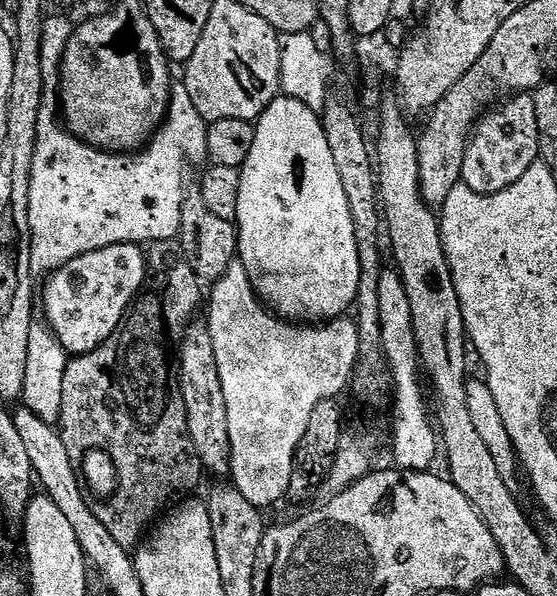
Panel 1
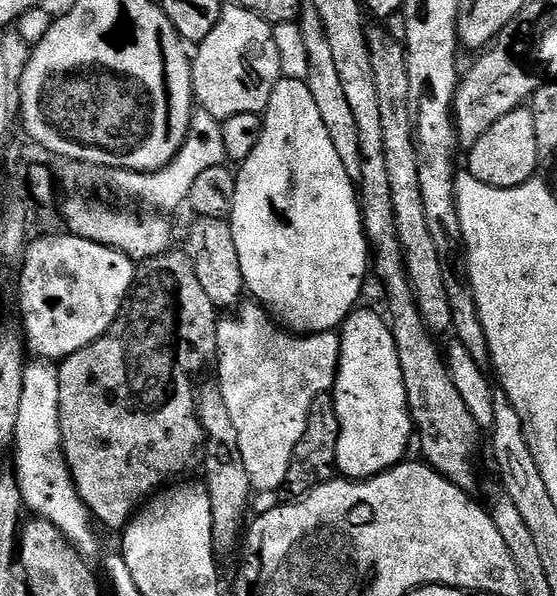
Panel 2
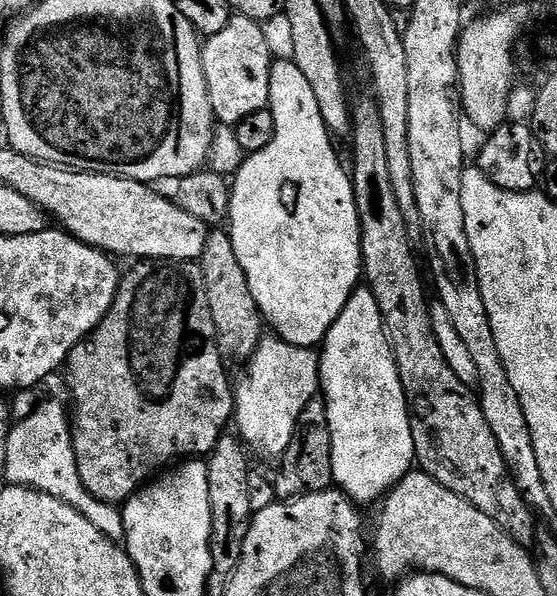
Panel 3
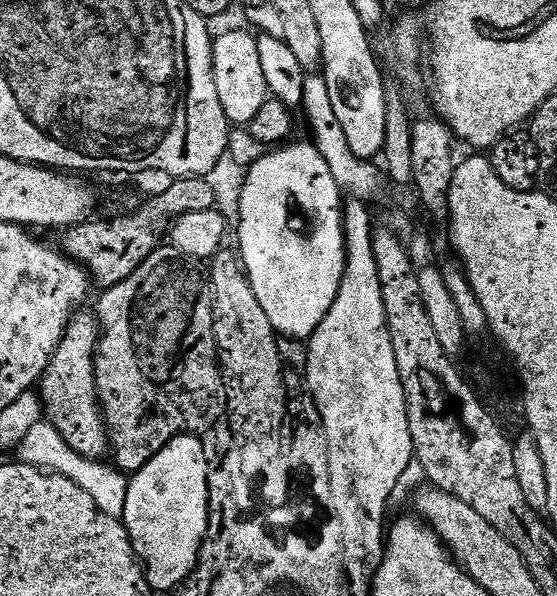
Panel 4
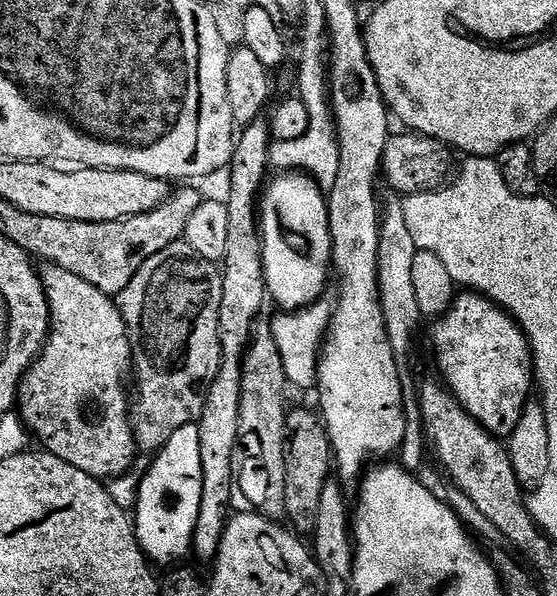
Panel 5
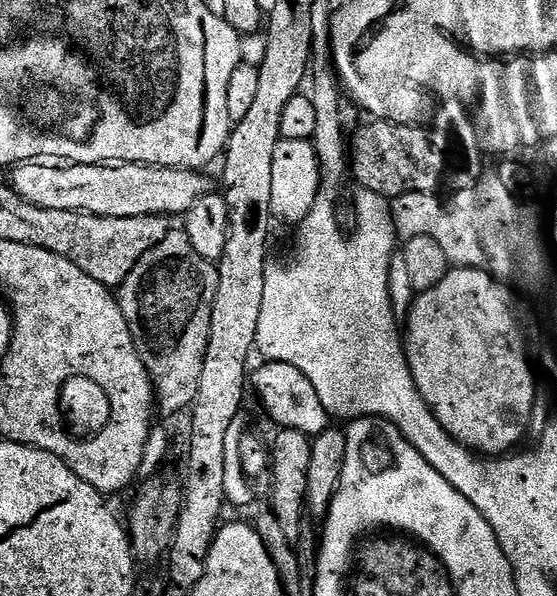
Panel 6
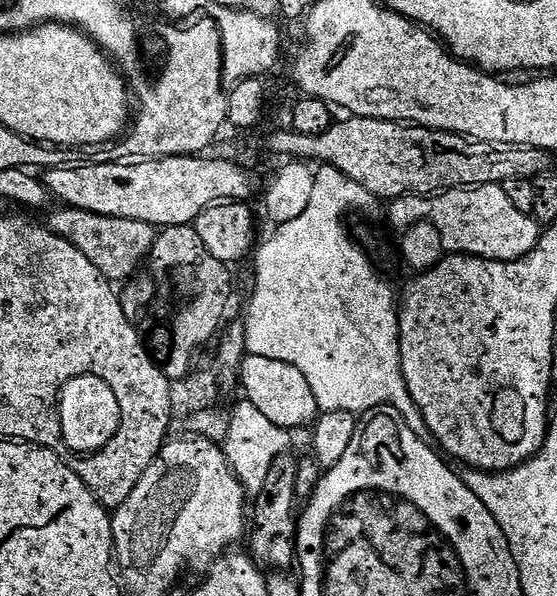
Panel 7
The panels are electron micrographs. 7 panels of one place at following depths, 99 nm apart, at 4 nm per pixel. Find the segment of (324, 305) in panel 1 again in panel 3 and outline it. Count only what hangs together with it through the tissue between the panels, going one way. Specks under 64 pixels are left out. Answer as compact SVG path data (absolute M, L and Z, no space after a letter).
M276 60L270 70L270 94L267 109L274 118L274 136L262 150L245 155L243 164L234 174L231 181L232 197L230 210L226 221L226 231L234 242L234 254L238 254L238 262L242 262L242 270L246 270L246 282L250 286L250 294L254 294L254 302L258 302L260 315L270 325L271 331L279 339L290 342L294 346L315 349L323 345L330 326L342 314L350 294L361 283L362 261L360 258L360 223L358 222L358 206L354 198L352 177L349 169L340 165L340 156L336 153L334 137L329 132L326 122L322 122L322 110L318 110L318 102L314 98L314 90L310 81L298 70L298 66L291 60Z

